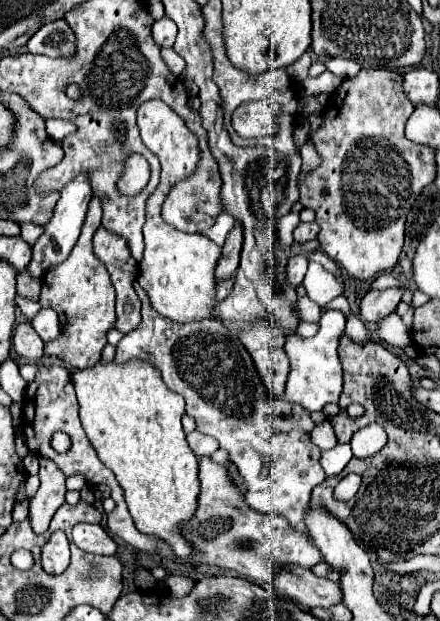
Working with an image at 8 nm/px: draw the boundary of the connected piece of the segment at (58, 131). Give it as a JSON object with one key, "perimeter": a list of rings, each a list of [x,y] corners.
{"perimeter":[[[47,119],[47,133],[51,139],[61,141],[65,135],[71,135],[75,131],[75,125],[65,119]]]}

